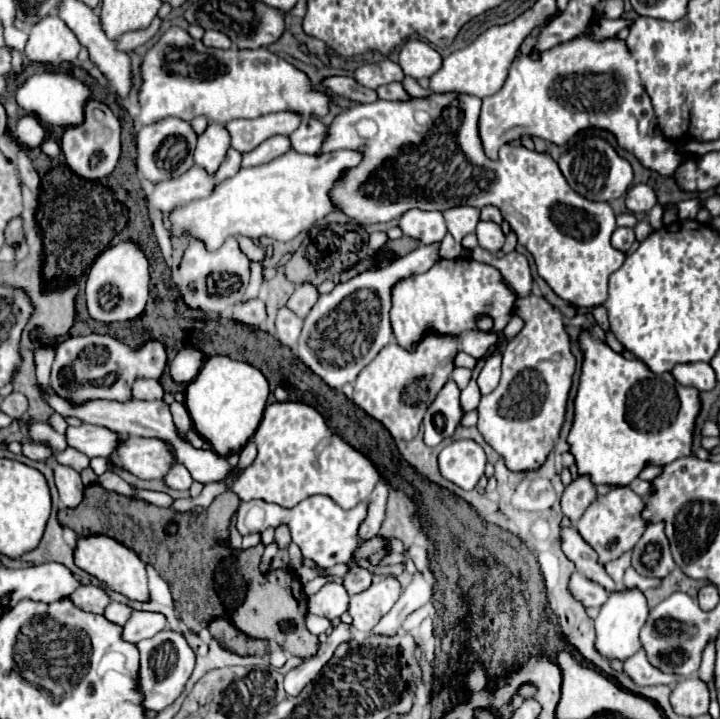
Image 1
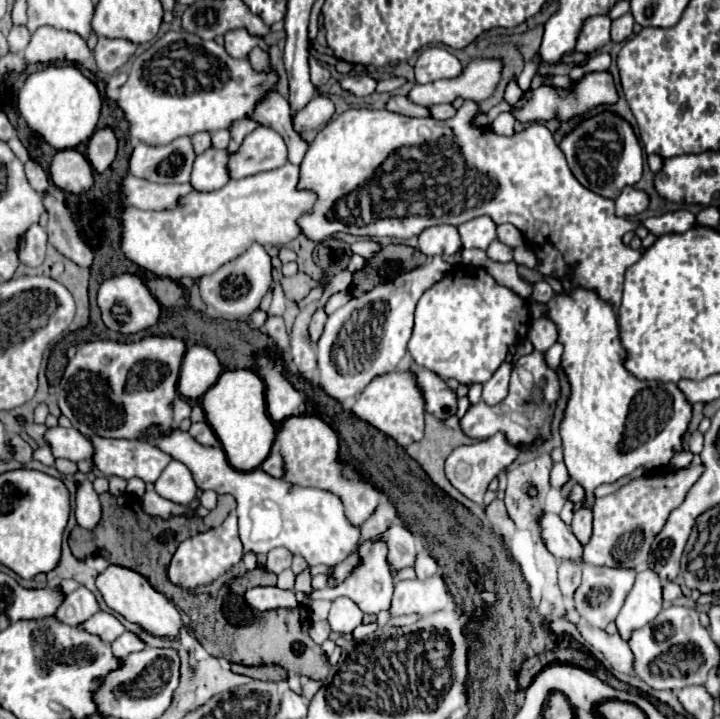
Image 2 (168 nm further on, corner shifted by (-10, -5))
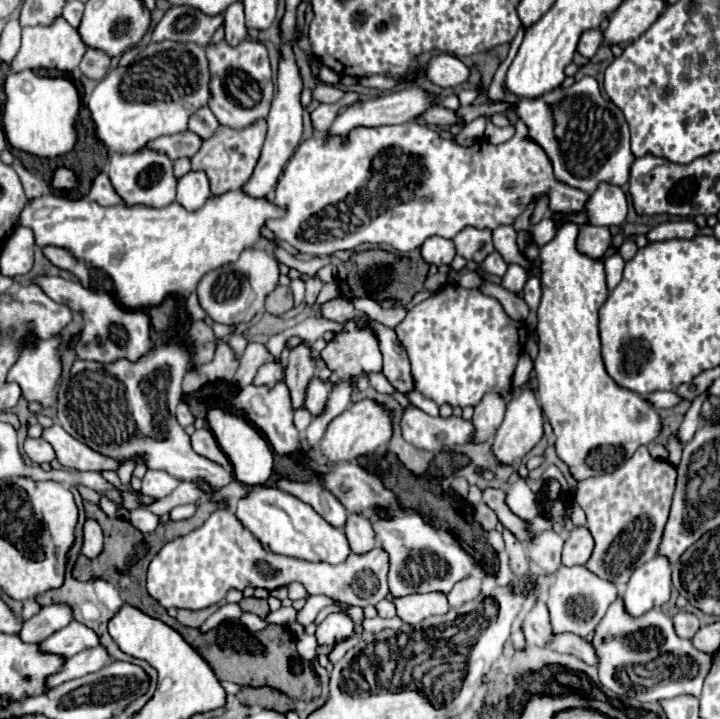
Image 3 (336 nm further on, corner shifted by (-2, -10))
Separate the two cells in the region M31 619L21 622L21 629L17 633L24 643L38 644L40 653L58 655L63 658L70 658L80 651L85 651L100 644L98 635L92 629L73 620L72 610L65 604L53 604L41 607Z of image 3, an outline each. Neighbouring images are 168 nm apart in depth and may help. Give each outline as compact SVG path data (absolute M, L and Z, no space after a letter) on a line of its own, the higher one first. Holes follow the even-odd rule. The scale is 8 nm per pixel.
M53 604L41 607L31 619L21 622L18 637L29 644L39 644L73 620L72 610L65 604Z
M72 620L66 627L52 633L50 637L38 644L40 653L58 655L63 658L70 658L80 651L85 651L100 644L98 635L92 629Z

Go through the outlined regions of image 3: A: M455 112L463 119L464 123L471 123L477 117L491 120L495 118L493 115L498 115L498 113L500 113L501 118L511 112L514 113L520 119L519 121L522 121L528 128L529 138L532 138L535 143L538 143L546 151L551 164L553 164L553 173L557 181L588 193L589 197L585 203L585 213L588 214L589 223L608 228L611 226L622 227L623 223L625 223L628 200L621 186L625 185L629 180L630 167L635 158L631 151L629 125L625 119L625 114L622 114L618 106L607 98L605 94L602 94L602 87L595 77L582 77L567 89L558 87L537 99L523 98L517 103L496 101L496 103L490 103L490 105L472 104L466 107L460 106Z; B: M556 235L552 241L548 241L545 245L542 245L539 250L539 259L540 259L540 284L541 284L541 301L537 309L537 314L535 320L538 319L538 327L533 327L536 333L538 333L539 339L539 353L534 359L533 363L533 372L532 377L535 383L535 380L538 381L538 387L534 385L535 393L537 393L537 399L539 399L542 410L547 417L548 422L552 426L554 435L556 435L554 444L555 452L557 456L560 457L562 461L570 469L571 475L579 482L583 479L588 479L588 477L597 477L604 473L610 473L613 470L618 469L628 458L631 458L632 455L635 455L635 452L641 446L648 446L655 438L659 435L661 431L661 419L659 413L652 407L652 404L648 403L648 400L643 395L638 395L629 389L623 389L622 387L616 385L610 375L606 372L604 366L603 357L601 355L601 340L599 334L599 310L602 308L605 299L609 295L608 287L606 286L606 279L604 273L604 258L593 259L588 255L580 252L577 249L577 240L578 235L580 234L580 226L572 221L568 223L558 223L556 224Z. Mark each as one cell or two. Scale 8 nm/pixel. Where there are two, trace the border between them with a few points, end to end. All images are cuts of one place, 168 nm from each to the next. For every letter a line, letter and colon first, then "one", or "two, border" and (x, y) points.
A: two, border (620, 186), (603, 181), (595, 187), (590, 195)
B: one

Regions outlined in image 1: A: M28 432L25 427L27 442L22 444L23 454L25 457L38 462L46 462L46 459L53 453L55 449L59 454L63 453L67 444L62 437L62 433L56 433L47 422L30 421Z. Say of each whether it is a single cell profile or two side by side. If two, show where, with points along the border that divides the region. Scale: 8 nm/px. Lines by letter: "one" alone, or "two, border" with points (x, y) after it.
A: two, border (27, 440), (46, 443), (52, 448)

